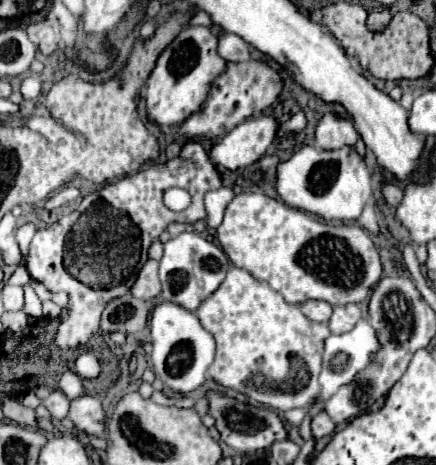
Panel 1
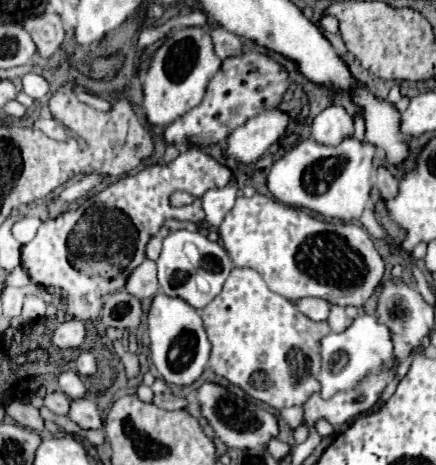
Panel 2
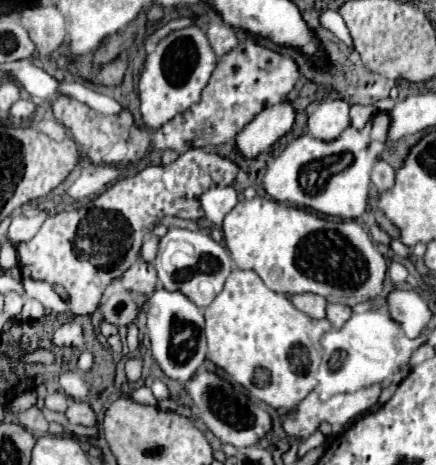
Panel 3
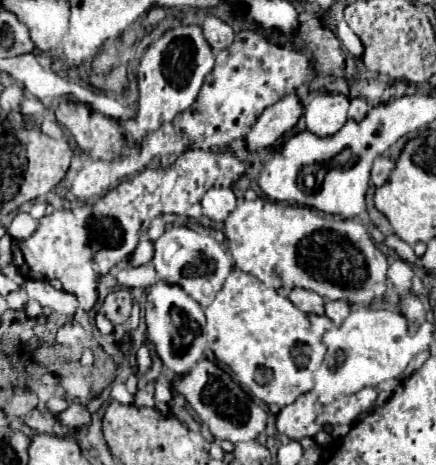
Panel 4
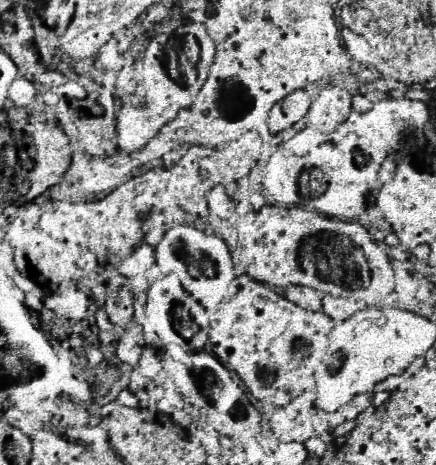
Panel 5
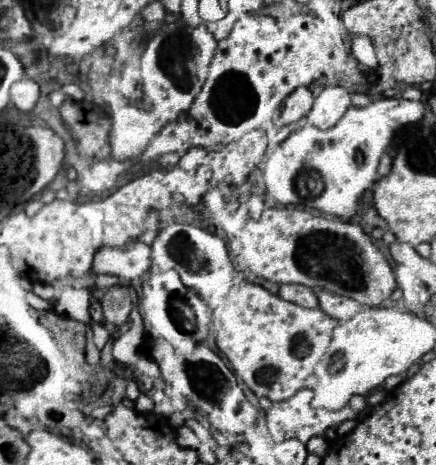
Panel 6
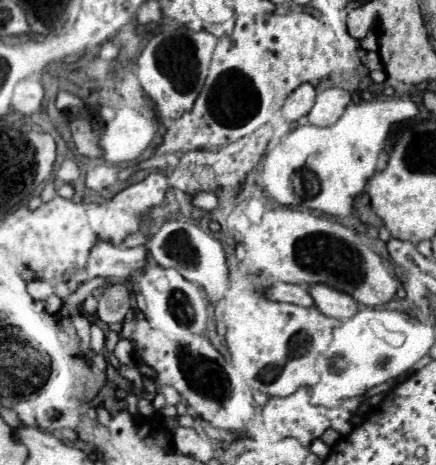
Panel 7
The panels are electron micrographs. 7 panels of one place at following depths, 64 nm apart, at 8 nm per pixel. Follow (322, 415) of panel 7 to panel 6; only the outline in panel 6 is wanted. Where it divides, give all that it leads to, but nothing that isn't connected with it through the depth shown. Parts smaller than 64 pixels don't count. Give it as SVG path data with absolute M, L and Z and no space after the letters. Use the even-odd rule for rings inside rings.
M302 388L300 392L296 392L296 396L288 398L288 400L280 400L280 402L274 402L270 406L270 410L264 412L264 422L266 422L266 428L270 432L270 436L274 440L286 440L286 438L298 438L300 442L308 442L310 438L314 436L324 436L324 432L328 428L336 428L338 424L342 424L344 420L348 418L354 418L354 414L360 410L356 408L354 400L350 404L346 404L346 408L340 408L340 410L324 410L324 408L312 408L310 406L310 398L312 398L312 390L310 388Z

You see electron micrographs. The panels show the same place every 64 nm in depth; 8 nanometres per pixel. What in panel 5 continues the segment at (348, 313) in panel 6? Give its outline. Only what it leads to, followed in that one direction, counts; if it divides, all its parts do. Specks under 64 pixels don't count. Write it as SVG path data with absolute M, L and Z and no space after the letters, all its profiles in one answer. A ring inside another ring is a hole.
M322 296L322 312L326 312L336 322L346 320L352 316L360 306L348 298L334 298L334 296Z

